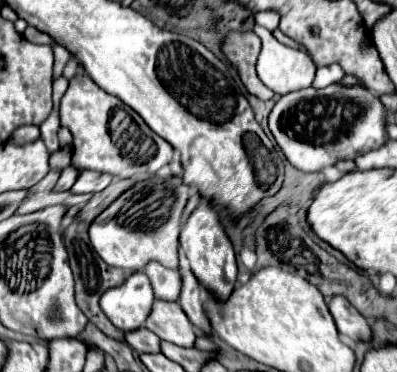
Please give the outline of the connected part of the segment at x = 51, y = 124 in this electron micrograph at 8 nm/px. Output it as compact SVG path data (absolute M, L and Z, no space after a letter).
M54 108L52 114L44 120L44 124L40 124L40 136L48 148L48 152L56 152L60 148L60 142L58 142L58 110Z

